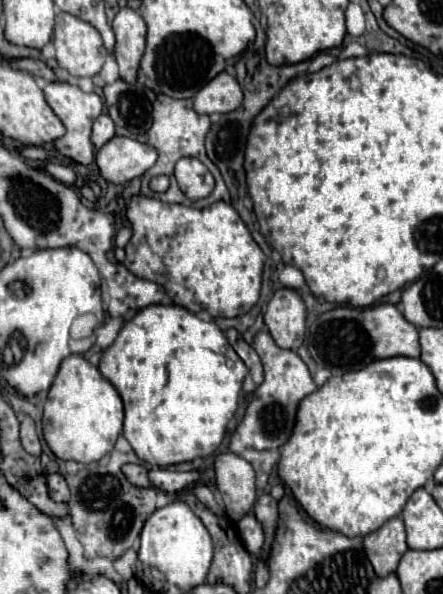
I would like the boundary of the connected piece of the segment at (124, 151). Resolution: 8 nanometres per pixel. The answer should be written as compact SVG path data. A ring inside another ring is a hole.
M112 137L98 153L96 163L106 181L124 185L142 177L156 163L156 149L130 137Z

